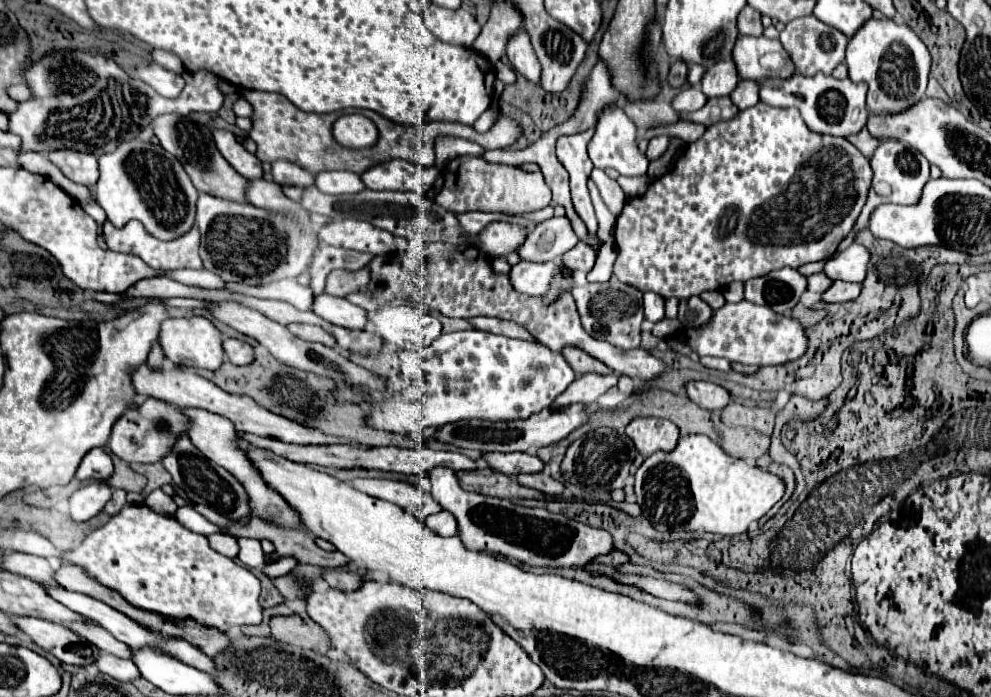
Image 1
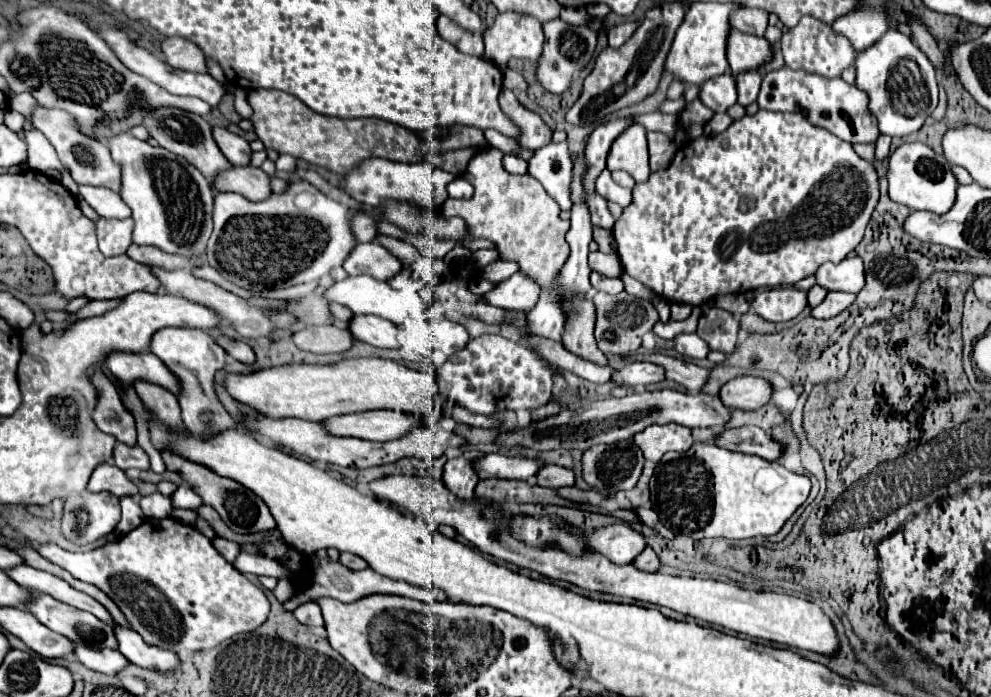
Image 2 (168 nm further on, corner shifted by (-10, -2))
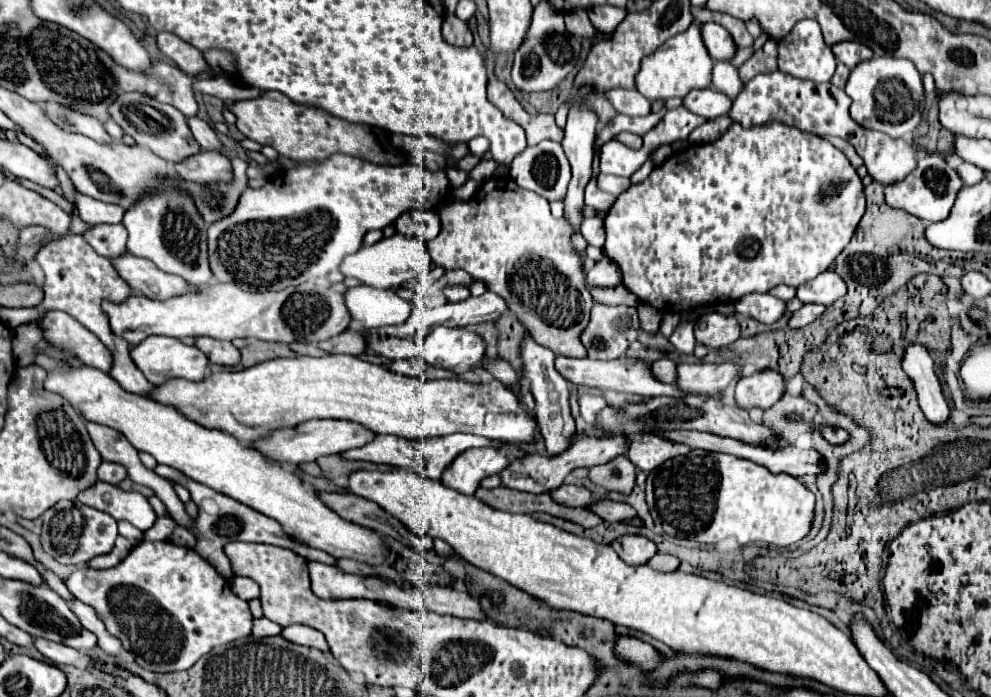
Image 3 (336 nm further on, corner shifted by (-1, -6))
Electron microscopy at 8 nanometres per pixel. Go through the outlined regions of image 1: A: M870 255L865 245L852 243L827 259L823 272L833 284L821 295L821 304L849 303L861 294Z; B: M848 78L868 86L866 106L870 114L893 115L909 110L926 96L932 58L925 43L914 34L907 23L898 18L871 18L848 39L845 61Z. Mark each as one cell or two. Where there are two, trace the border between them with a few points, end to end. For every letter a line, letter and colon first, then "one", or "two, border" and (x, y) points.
A: two, border (833, 281), (835, 279), (842, 279), (844, 281), (860, 283)
B: one

